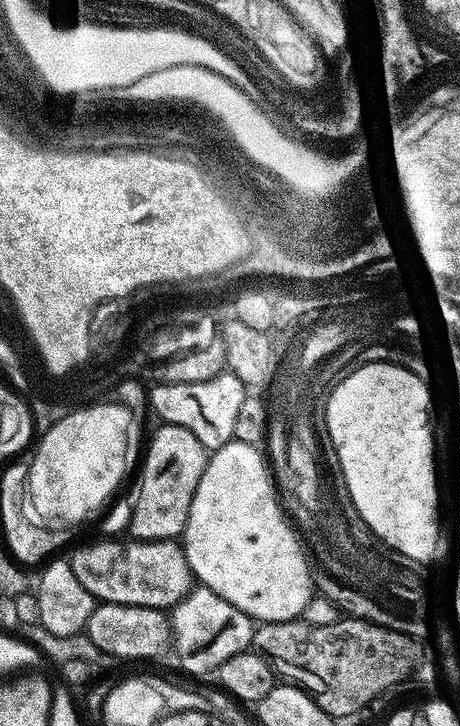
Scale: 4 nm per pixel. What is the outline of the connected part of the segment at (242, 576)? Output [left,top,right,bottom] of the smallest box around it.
[182,439,314,624]

